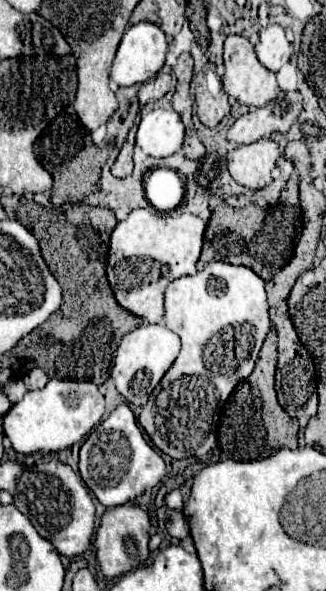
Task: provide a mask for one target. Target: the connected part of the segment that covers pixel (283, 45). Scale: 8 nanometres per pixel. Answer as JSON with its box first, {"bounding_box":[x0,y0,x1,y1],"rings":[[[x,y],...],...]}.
{"bounding_box":[255,24,293,72],"rings":[[[269,24],[267,28],[261,28],[255,52],[259,62],[271,72],[277,72],[281,66],[285,66],[293,54],[291,44],[279,24]]]}

